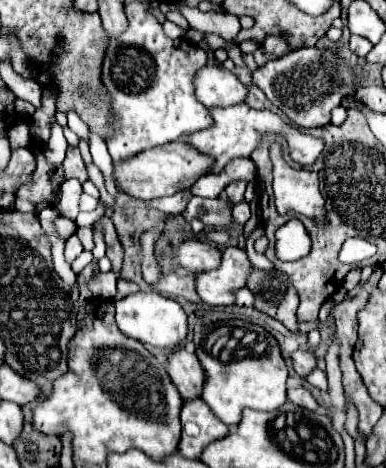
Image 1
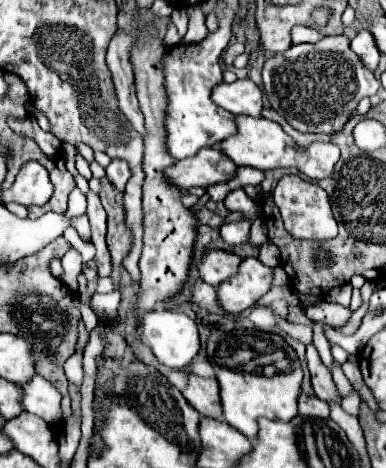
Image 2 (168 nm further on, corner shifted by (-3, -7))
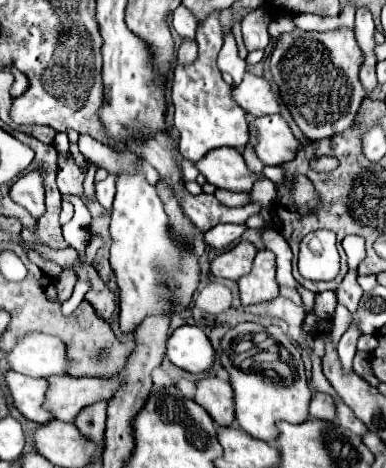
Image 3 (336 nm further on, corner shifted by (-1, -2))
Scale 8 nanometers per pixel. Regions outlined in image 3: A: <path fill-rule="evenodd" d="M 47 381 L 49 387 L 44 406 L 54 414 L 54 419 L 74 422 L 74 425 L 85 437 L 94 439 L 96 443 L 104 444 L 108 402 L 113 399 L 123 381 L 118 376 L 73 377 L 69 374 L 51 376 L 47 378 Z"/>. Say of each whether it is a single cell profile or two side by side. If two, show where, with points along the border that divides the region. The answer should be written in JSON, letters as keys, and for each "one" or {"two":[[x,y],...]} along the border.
{"A":{"two":[[107,402],[105,400],[98,400],[86,406],[73,419],[74,421]]}}

